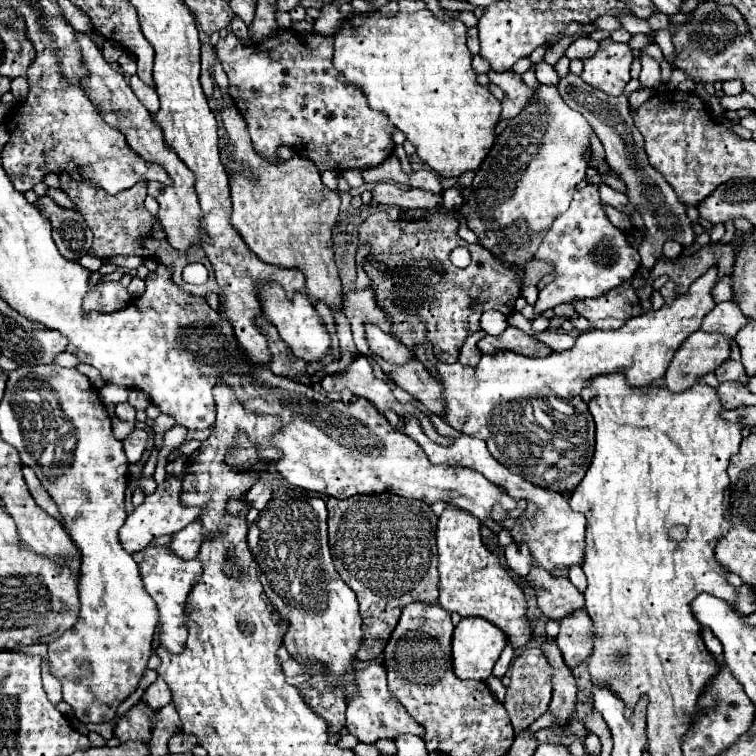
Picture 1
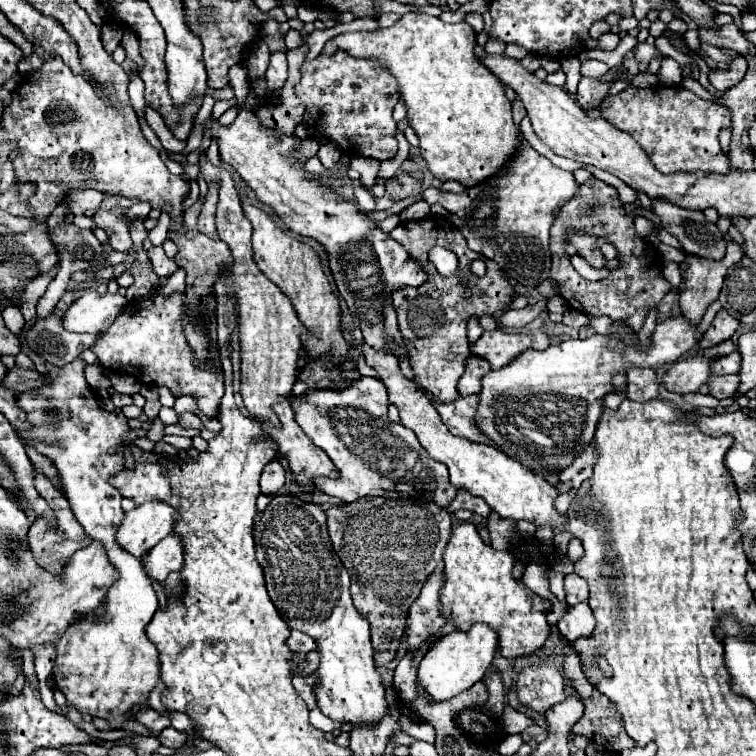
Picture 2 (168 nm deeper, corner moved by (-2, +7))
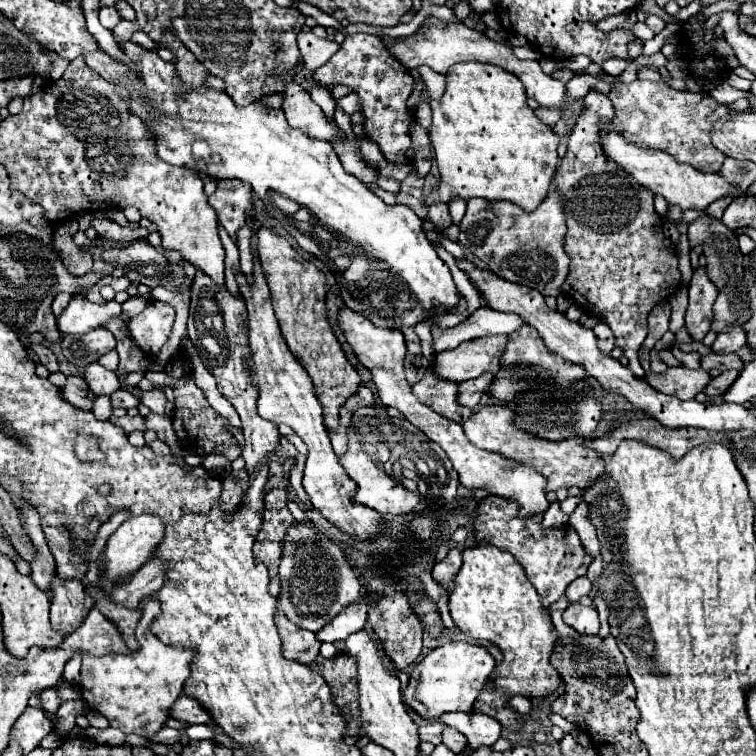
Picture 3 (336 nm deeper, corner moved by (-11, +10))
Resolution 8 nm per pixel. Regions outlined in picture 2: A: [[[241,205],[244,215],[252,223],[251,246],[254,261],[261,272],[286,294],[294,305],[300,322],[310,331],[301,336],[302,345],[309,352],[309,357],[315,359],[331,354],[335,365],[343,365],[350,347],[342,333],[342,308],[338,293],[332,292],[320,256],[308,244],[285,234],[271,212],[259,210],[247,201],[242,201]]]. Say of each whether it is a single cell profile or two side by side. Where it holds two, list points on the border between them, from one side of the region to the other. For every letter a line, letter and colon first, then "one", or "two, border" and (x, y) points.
A: one

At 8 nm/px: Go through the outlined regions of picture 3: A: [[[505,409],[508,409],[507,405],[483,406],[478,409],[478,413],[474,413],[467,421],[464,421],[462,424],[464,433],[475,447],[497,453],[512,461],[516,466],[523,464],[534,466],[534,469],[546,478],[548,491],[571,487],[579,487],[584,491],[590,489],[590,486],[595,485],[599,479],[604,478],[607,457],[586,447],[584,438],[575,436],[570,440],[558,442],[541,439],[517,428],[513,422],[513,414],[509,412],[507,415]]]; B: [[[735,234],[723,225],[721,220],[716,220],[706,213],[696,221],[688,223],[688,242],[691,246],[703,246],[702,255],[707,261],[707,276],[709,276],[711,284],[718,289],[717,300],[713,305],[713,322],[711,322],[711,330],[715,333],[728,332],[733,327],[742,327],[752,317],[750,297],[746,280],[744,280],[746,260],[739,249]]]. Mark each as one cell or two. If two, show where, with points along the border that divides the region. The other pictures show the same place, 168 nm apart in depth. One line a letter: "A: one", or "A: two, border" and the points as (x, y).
A: one
B: one

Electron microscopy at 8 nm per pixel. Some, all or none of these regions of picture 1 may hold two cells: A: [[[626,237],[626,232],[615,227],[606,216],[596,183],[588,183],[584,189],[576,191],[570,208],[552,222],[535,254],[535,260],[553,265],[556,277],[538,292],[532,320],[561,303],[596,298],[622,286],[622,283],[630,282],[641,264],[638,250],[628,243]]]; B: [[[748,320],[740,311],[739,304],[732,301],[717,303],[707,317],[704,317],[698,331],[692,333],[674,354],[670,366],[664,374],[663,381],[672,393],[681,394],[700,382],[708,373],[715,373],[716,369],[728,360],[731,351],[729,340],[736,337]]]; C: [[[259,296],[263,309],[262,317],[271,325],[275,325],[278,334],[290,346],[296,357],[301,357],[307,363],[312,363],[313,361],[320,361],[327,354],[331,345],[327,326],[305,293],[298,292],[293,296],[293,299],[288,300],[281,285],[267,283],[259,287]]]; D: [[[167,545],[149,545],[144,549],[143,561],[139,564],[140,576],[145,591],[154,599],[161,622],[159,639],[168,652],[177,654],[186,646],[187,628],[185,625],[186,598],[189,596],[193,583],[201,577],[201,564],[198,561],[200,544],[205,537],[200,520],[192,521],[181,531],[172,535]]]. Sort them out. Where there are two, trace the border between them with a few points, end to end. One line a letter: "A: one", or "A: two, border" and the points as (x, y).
A: one
B: two, border (698, 330), (725, 334), (730, 338)
C: one
D: two, border (168, 544), (168, 549), (177, 557), (185, 559), (196, 558)

